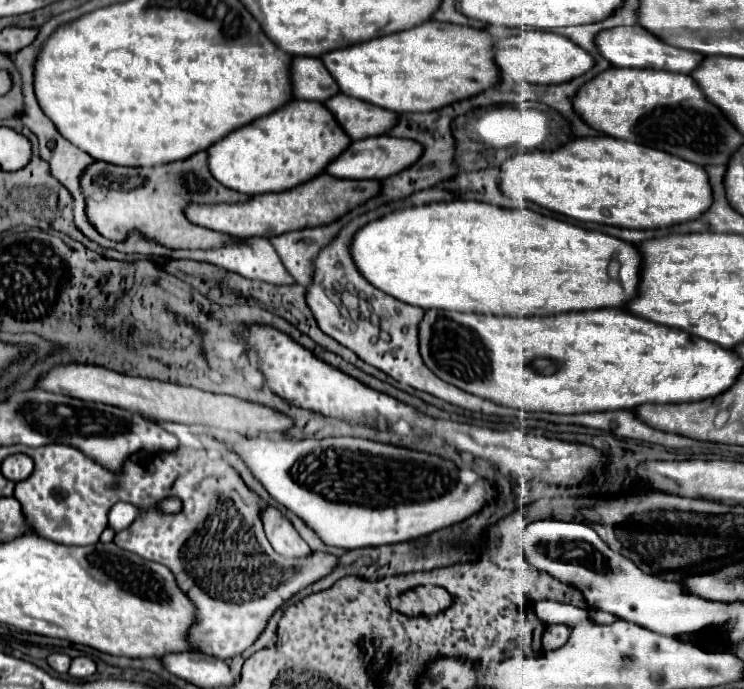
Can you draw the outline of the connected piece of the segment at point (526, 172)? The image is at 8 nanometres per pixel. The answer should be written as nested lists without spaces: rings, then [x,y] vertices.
[[[610,136],[576,138],[552,152],[518,152],[502,164],[500,188],[510,198],[526,198],[574,220],[638,230],[698,220],[712,200],[702,166]]]

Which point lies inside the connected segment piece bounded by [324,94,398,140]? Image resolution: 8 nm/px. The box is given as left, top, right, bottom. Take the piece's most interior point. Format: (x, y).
(361, 120)

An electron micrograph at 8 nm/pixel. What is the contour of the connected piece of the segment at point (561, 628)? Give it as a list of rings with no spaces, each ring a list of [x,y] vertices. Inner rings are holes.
[[[564,624],[546,626],[544,636],[542,636],[542,646],[544,646],[544,650],[560,648],[564,642],[568,642],[568,636],[570,636],[570,628]]]

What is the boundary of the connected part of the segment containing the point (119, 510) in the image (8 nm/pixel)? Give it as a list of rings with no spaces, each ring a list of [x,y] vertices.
[[[118,502],[110,510],[110,518],[108,518],[110,522],[108,522],[108,526],[114,528],[116,532],[120,532],[120,530],[128,528],[136,520],[136,516],[138,516],[138,508],[134,504],[130,504],[130,502]]]

